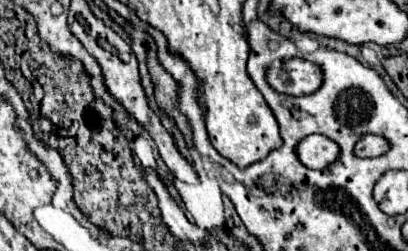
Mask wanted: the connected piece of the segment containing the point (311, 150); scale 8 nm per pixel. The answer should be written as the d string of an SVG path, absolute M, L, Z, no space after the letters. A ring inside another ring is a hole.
M310 134L308 138L304 138L298 144L296 152L304 166L316 168L316 170L326 168L340 158L340 146L322 134Z

